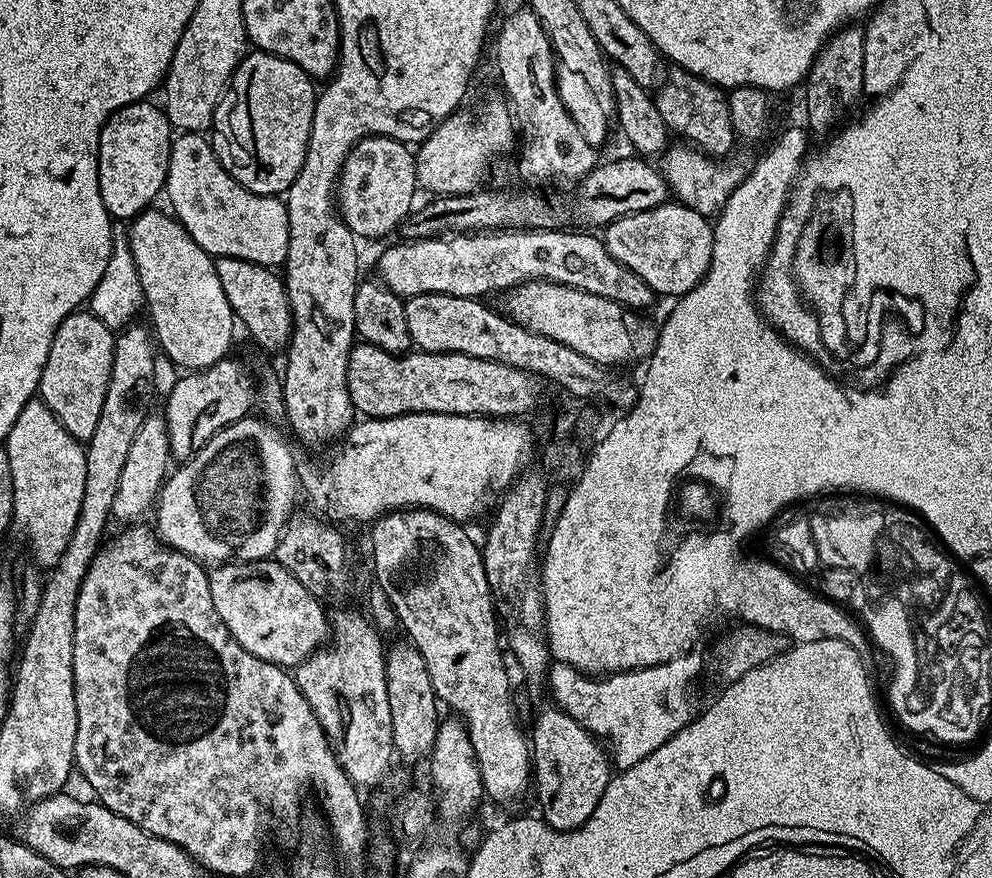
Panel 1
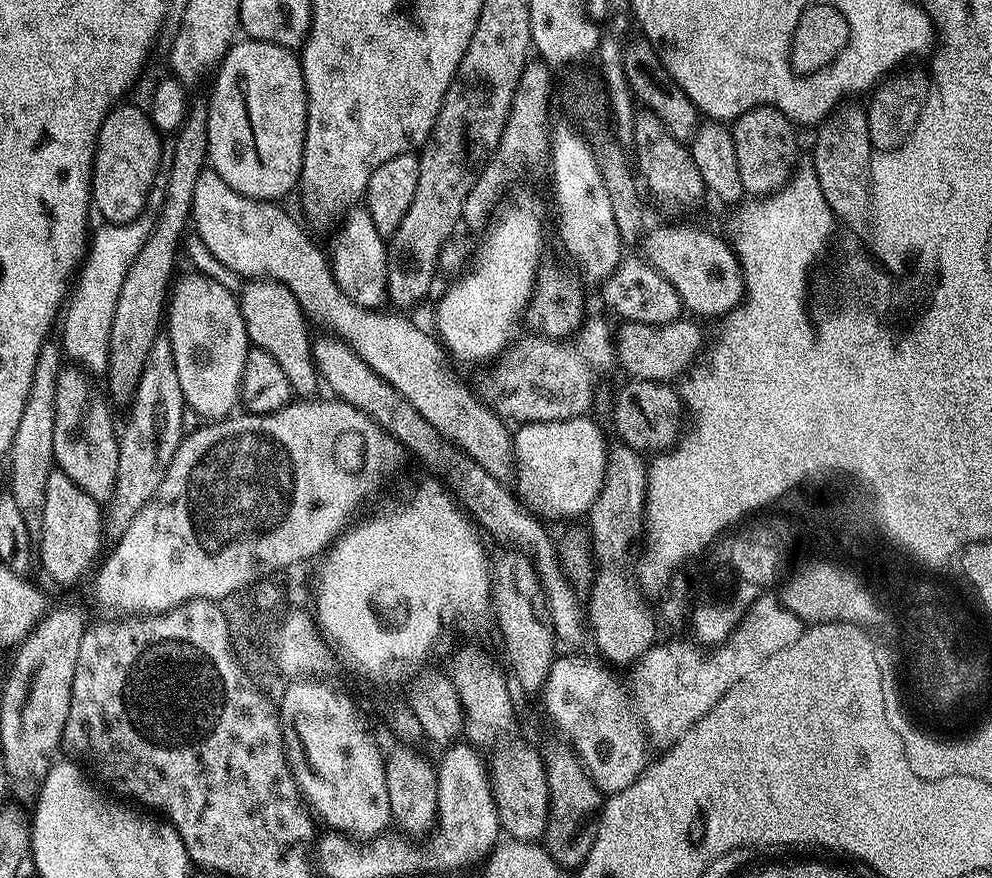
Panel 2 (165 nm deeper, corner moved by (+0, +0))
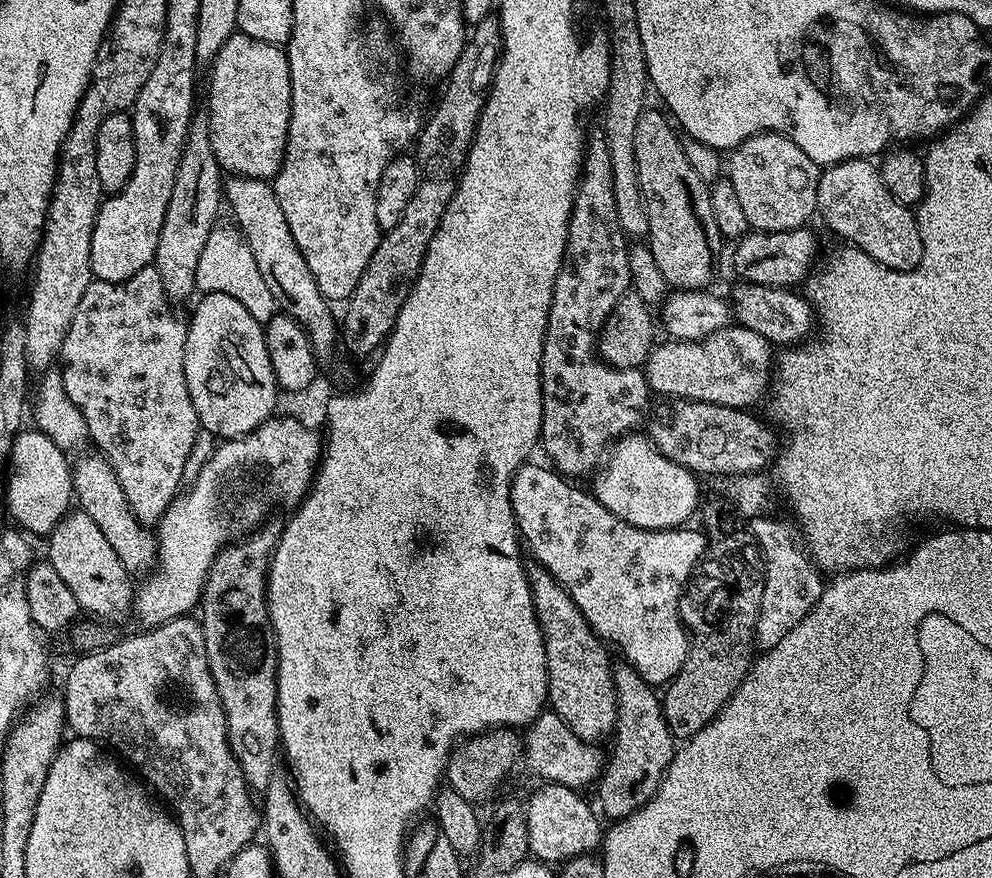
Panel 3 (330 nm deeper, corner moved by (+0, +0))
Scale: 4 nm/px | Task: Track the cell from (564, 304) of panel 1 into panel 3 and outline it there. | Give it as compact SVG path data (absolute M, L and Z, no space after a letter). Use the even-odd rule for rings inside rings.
M729 326L701 340L674 340L671 338L657 343L648 356L646 375L653 393L661 392L664 398L697 400L718 406L751 409L769 391L768 379L774 376L774 348L762 334L749 328Z

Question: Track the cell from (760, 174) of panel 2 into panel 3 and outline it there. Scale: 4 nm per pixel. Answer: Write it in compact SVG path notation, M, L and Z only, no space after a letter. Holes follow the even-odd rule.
M780 132L752 135L731 151L726 164L728 179L741 200L749 227L759 232L790 231L803 227L808 222L807 219L816 212L817 184L821 171L821 167L808 154L803 153L792 139Z

